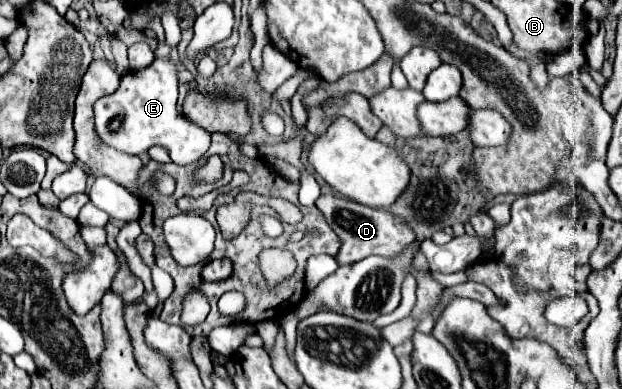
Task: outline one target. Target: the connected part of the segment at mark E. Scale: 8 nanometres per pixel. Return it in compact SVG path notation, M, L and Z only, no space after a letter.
M155 59L141 73L131 71L121 79L115 93L95 103L95 127L101 141L117 151L139 155L153 145L169 149L179 165L195 163L211 143L211 135L177 111L177 69L171 59Z

